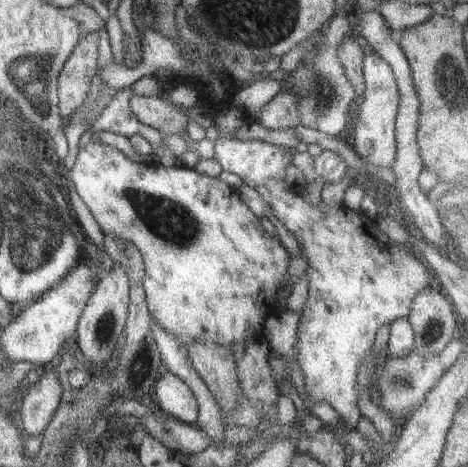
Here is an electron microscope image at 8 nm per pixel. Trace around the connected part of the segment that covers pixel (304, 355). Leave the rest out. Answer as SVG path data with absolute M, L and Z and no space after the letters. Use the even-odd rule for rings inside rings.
M222 135L219 136L218 139L214 140L214 148L214 159L221 165L222 170L237 174L237 176L241 177L243 183L247 184L247 186L251 186L251 188L254 188L257 192L259 192L265 202L267 202L267 205L271 207L272 214L274 214L282 222L282 224L287 227L287 229L289 229L292 233L295 233L298 242L301 245L303 256L308 261L309 269L306 272L309 279L309 298L307 298L307 302L301 311L302 318L299 320L299 330L297 330L296 334L296 339L298 340L296 345L299 349L296 360L299 364L299 368L301 368L301 372L303 372L303 375L305 376L306 392L309 395L307 400L303 400L303 405L306 406L305 411L307 411L308 414L311 413L311 406L314 403L325 400L337 411L339 416L341 416L347 425L351 424L351 426L357 426L359 418L362 416L357 405L359 398L356 390L356 388L358 388L358 366L359 363L363 363L363 359L367 358L371 349L374 348L373 344L375 340L375 332L377 332L377 329L383 324L409 317L414 299L418 296L418 293L422 289L427 286L435 285L434 278L427 271L427 265L414 252L412 252L412 255L414 255L415 258L412 255L409 255L409 253L406 253L407 251L411 251L405 250L407 245L397 244L391 239L387 240L387 242L381 242L381 240L377 238L382 231L378 228L377 222L373 216L369 216L361 210L354 211L351 209L351 222L349 222L349 210L345 210L345 206L341 206L341 210L327 210L327 205L323 204L323 202L320 202L318 205L309 204L309 202L301 196L300 188L287 184L285 180L286 167L289 166L289 164L293 164L293 153L297 151L295 148L285 148L281 145L274 145L261 140L239 140L231 136Z

